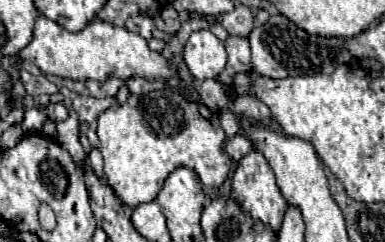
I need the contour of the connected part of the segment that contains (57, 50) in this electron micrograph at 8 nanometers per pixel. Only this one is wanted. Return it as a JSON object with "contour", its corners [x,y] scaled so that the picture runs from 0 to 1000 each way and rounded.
{"contour":[[[96,66],[91,116],[86,116],[86,157],[49,215],[49,240],[60,256],[91,264],[112,306],[138,306],[138,314],[179,322],[179,331],[257,331],[257,339],[268,339],[294,314],[304,314],[314,331],[340,322],[330,339],[330,355],[345,388],[377,388],[392,372],[434,364],[434,347],[449,347],[449,355],[475,364],[475,397],[486,413],[517,421],[517,380],[506,372],[506,355],[491,339],[460,331],[460,298],[449,289],[449,273],[413,215],[392,215],[382,174],[361,140],[345,140],[325,116],[309,116],[283,91],[262,91],[262,83],[231,91],[210,132],[195,140],[117,66]]]}

